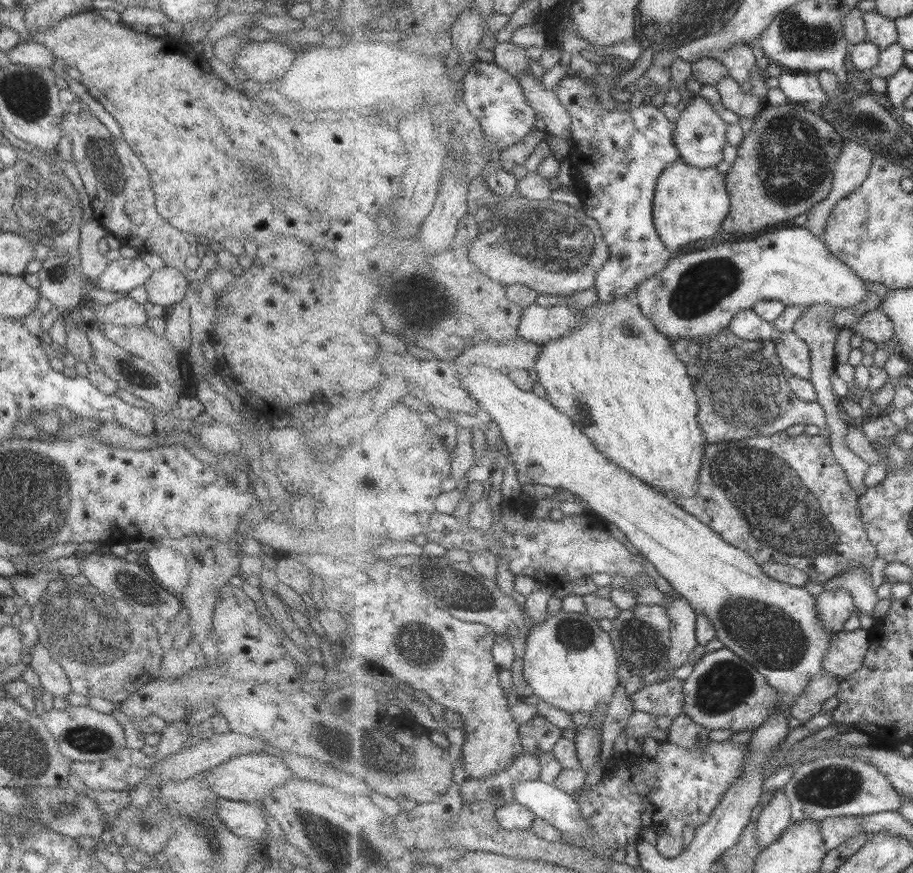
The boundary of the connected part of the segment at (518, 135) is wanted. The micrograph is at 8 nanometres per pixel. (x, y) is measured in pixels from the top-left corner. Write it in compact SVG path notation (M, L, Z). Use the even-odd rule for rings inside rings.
M478 62L466 74L464 84L464 100L470 112L481 122L483 133L494 144L496 150L505 150L513 144L519 144L535 130L537 113L527 104L523 87L519 80L511 76L506 69L496 63Z

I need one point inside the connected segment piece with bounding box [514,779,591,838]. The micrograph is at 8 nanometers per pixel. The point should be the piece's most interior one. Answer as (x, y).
(548, 802)

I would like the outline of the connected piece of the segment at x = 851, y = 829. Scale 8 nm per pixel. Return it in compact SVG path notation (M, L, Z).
M831 817L822 821L822 831L826 836L826 847L829 850L844 845L847 840L859 836L859 834L867 835L862 825L861 817Z

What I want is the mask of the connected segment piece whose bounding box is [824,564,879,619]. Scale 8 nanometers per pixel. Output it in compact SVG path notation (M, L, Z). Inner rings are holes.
M873 564L869 568L853 566L849 572L843 572L837 578L825 583L824 589L826 591L837 589L849 591L851 597L855 599L857 611L874 619L873 608L879 604L879 598L877 598L877 588L875 590L873 582L871 582L871 568L873 568Z

